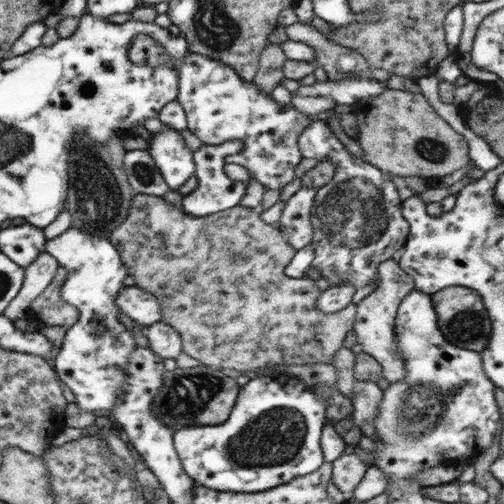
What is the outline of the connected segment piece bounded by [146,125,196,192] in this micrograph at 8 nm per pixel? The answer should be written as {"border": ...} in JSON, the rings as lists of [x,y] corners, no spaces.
{"border":[[[163,125],[162,130],[152,133],[152,139],[146,149],[158,167],[160,175],[169,188],[178,192],[189,178],[195,176],[196,166],[193,152],[180,131]]]}

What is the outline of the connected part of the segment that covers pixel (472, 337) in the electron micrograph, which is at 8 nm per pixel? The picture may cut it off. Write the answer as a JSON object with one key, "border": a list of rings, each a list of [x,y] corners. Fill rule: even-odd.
{"border":[[[450,286],[431,296],[437,324],[444,338],[458,348],[482,352],[491,336],[492,325],[482,298],[474,289],[463,286]]]}

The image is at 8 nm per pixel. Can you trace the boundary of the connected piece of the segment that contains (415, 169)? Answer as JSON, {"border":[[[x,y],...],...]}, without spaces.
{"border":[[[386,88],[371,104],[360,110],[360,116],[364,116],[364,123],[359,126],[358,140],[365,162],[389,172],[390,175],[445,177],[468,166],[471,161],[468,141],[462,134],[458,134],[445,118],[436,113],[428,99],[420,92]]]}

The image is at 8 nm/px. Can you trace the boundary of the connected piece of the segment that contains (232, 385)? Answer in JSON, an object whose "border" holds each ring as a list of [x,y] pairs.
{"border":[[[207,365],[192,368],[176,367],[172,371],[166,371],[164,373],[164,386],[158,389],[158,393],[154,395],[154,416],[160,418],[166,426],[170,426],[173,432],[182,426],[214,426],[214,424],[219,425],[226,422],[237,400],[236,396],[240,392],[240,386],[234,382],[234,378],[228,378],[228,376],[235,376],[235,374]]]}

